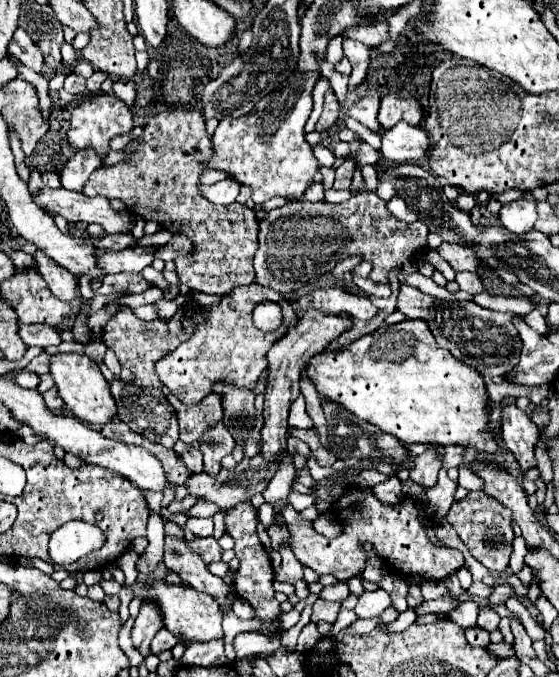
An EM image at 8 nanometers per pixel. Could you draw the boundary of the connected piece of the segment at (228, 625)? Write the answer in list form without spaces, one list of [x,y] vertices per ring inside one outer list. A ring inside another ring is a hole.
[[[228,599],[226,607],[224,607],[224,637],[228,637],[228,647],[232,647],[232,641],[238,633],[254,631],[254,629],[264,629],[264,623],[258,619],[248,619],[248,621],[238,619],[232,613],[232,599]]]

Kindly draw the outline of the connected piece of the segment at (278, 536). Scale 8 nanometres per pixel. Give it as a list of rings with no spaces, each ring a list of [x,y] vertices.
[[[272,525],[272,527],[268,529],[268,535],[270,535],[270,539],[272,539],[272,547],[274,547],[274,549],[278,549],[280,541],[288,539],[288,527],[278,527],[278,525]]]

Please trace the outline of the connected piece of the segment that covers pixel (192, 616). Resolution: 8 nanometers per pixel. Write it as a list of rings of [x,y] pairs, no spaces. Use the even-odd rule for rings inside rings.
[[[138,581],[134,587],[134,597],[138,599],[154,599],[160,605],[160,613],[164,615],[164,627],[172,631],[174,635],[184,635],[186,639],[194,639],[200,643],[222,639],[222,611],[216,599],[210,595],[196,591],[192,587],[180,587],[180,585],[166,585],[164,581],[154,581],[152,589],[146,589],[142,581]]]

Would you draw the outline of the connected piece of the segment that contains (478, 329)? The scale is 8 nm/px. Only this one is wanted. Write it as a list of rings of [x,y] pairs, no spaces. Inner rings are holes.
[[[400,285],[398,293],[398,311],[408,319],[422,319],[428,323],[436,343],[448,349],[456,359],[474,367],[484,379],[490,379],[490,369],[506,367],[506,353],[520,351],[520,335],[512,325],[512,313],[498,313],[492,309],[482,309],[472,301],[442,301],[432,295],[422,293],[416,287]]]

